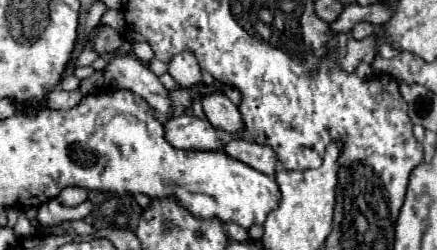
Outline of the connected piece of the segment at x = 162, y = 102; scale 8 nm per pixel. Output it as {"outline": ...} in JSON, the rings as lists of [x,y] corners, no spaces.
{"outline":[[[116,55],[108,63],[108,67],[104,69],[104,85],[110,89],[122,87],[134,91],[136,95],[142,95],[158,115],[166,117],[166,121],[174,117],[170,91],[148,67],[144,67],[132,55]]]}

